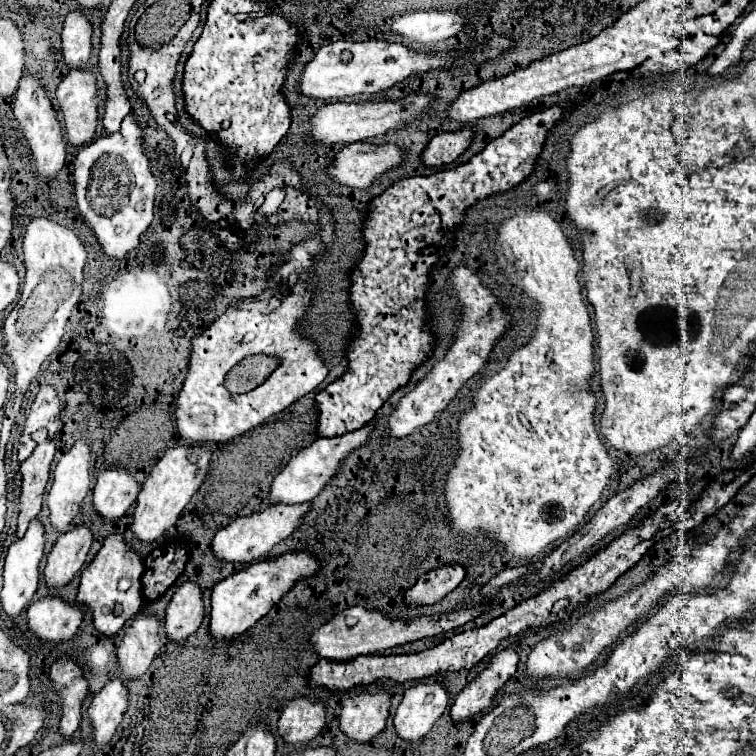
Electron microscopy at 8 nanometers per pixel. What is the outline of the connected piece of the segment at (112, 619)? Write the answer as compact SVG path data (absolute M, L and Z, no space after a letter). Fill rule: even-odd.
M109 536L103 542L103 548L99 550L99 554L93 558L93 562L83 570L81 574L81 584L77 590L77 604L87 608L93 616L93 626L97 632L101 632L103 636L117 636L117 632L125 626L125 622L129 618L133 618L143 604L143 596L141 596L141 574L143 574L145 566L143 560L125 546L121 536ZM121 578L129 578L131 586L129 590L121 592L119 590L119 580Z

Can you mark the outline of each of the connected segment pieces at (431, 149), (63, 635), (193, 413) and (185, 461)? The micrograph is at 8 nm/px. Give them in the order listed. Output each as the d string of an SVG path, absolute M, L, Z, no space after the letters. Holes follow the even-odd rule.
M471 130L441 132L441 134L433 136L427 142L425 150L421 152L421 164L427 168L451 164L453 160L457 160L457 156L461 156L465 152L465 148L469 148L471 138L473 138Z
M45 596L33 602L27 610L27 628L41 642L65 642L69 640L83 620L79 606L61 598Z
M307 280L295 284L295 292L287 290L285 296L277 296L281 298L281 304L269 314L261 314L257 310L255 298L239 300L191 340L187 376L173 406L173 418L181 438L195 444L229 442L257 428L273 414L285 410L297 398L309 394L325 380L329 370L315 354L315 344L303 340L297 332L297 322L305 314L305 308L309 304L309 294L305 290ZM253 354L279 358L281 364L255 390L247 394L227 392L227 388L223 386L225 374L235 364Z
M183 444L169 448L161 460L155 464L147 480L143 482L137 498L137 506L133 512L133 522L131 522L131 532L135 538L143 544L153 544L157 542L171 526L175 526L181 510L185 504L191 500L191 496L197 492L201 486L205 472L209 468L209 458L211 450L203 446L193 446L193 444Z

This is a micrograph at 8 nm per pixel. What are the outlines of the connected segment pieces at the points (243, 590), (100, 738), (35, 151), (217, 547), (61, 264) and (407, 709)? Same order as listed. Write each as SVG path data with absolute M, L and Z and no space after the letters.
M289 552L279 558L263 560L251 564L249 568L225 578L213 588L211 594L211 620L209 620L209 638L217 644L229 642L241 636L247 628L251 628L261 616L269 612L273 604L301 578L313 576L317 572L317 560L309 552Z
M109 680L99 694L95 694L91 706L87 708L93 750L107 746L127 710L127 688L121 680Z
M23 76L19 82L19 88L15 92L15 102L13 102L13 116L23 132L23 138L27 140L29 152L35 160L37 174L41 178L55 178L61 168L65 166L65 156L67 156L67 142L63 138L61 126L57 122L57 112L53 110L49 98L45 96L39 80L35 76Z
M309 502L307 504L293 504L293 506L291 504L275 504L259 514L237 518L213 536L213 540L211 540L213 556L225 564L235 564L235 562L249 564L253 560L265 556L275 544L279 544L283 538L287 538L297 528L297 524L301 524L301 516L307 510L309 510Z
M35 218L29 222L25 236L23 236L23 264L25 264L25 280L21 288L21 302L11 308L7 318L3 320L3 344L1 344L1 358L5 362L11 362L13 366L13 405L15 402L16 415L19 414L22 405L23 394L29 386L29 382L39 372L39 366L45 362L45 358L59 346L61 336L65 334L65 324L71 318L71 310L79 304L81 284L79 278L83 276L87 252L79 238L65 226L59 226L57 222L51 222L47 218Z
M415 684L411 686L395 714L397 736L405 742L423 738L449 704L447 690L439 684Z

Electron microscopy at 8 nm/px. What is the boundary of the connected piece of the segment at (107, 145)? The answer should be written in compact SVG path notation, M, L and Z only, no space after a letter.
M129 114L125 120L127 136L121 132L99 136L81 148L73 162L75 198L79 212L95 234L103 254L115 260L121 260L131 250L135 250L141 234L149 228L153 220L153 198L157 186L149 170L147 156L143 154L141 128L137 126L133 114Z

